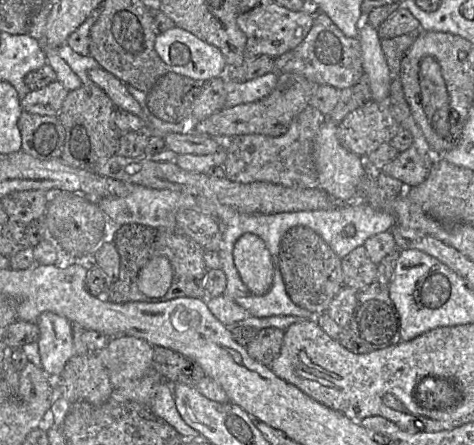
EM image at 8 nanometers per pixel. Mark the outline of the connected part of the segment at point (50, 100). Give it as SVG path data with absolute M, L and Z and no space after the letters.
M58 81L30 91L21 101L23 111L43 116L57 116L69 91Z

